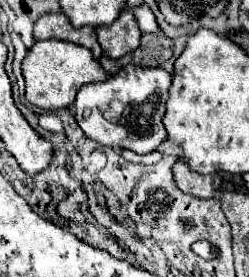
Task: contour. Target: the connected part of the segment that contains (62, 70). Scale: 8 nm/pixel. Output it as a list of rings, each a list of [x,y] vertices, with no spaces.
[[[38,40],[28,50],[22,62],[22,76],[26,80],[26,100],[44,110],[64,110],[68,108],[78,90],[90,82],[104,82],[108,78],[100,62],[90,54],[90,50],[64,42],[64,40]]]

